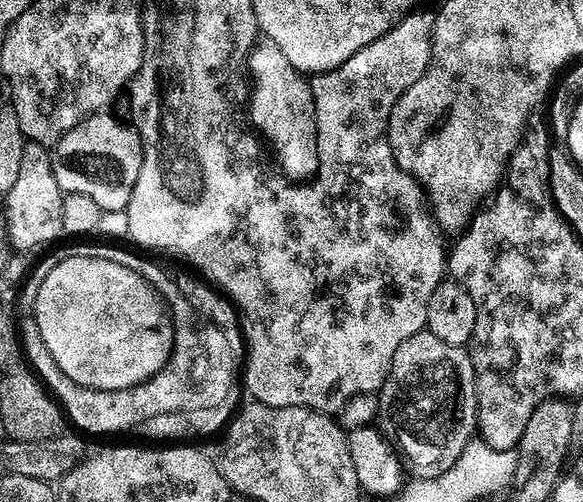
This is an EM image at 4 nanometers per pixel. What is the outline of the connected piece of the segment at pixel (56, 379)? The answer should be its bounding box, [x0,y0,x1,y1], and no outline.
[20,243,158,435]

